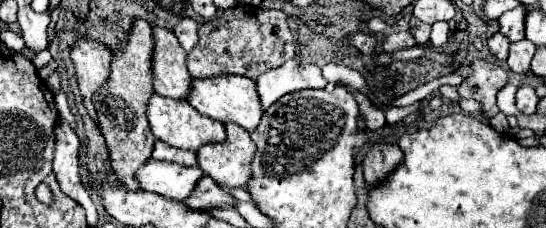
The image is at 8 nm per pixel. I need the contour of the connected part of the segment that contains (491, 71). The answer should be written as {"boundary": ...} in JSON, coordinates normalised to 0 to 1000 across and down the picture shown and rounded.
{"boundary":[[[868,268],[864,329],[839,382],[850,434],[868,434],[883,461],[883,513],[901,522],[912,496],[908,408],[927,373],[930,320],[897,268]]]}

